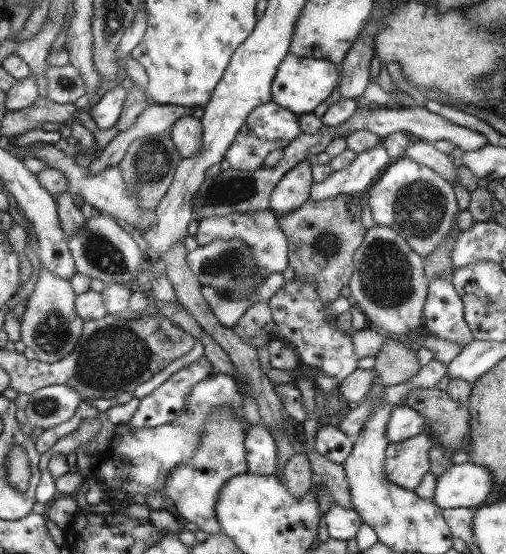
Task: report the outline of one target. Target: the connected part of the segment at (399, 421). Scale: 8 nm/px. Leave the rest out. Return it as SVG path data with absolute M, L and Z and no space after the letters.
M395 404L386 424L387 444L402 442L415 434L425 432L425 429L422 414L404 404Z

